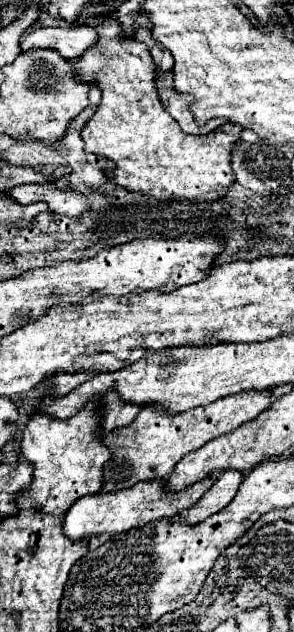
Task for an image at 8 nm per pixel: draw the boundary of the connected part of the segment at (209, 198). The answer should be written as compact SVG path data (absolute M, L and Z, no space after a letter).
M105 17L97 25L99 43L71 65L77 79L95 81L103 93L95 115L87 121L81 137L87 153L99 153L115 161L111 179L153 199L191 199L191 203L213 203L227 195L233 185L231 151L243 127L231 123L207 135L183 133L179 123L167 113L157 95L155 63L145 43L127 41L115 19Z

